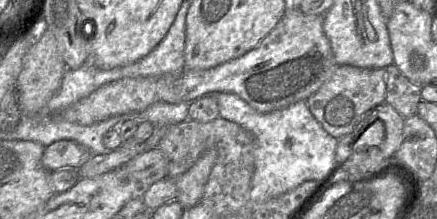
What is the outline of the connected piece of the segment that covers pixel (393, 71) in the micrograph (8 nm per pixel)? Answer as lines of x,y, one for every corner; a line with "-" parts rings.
393,63
385,68
386,99
404,119
417,114
421,87
411,82

